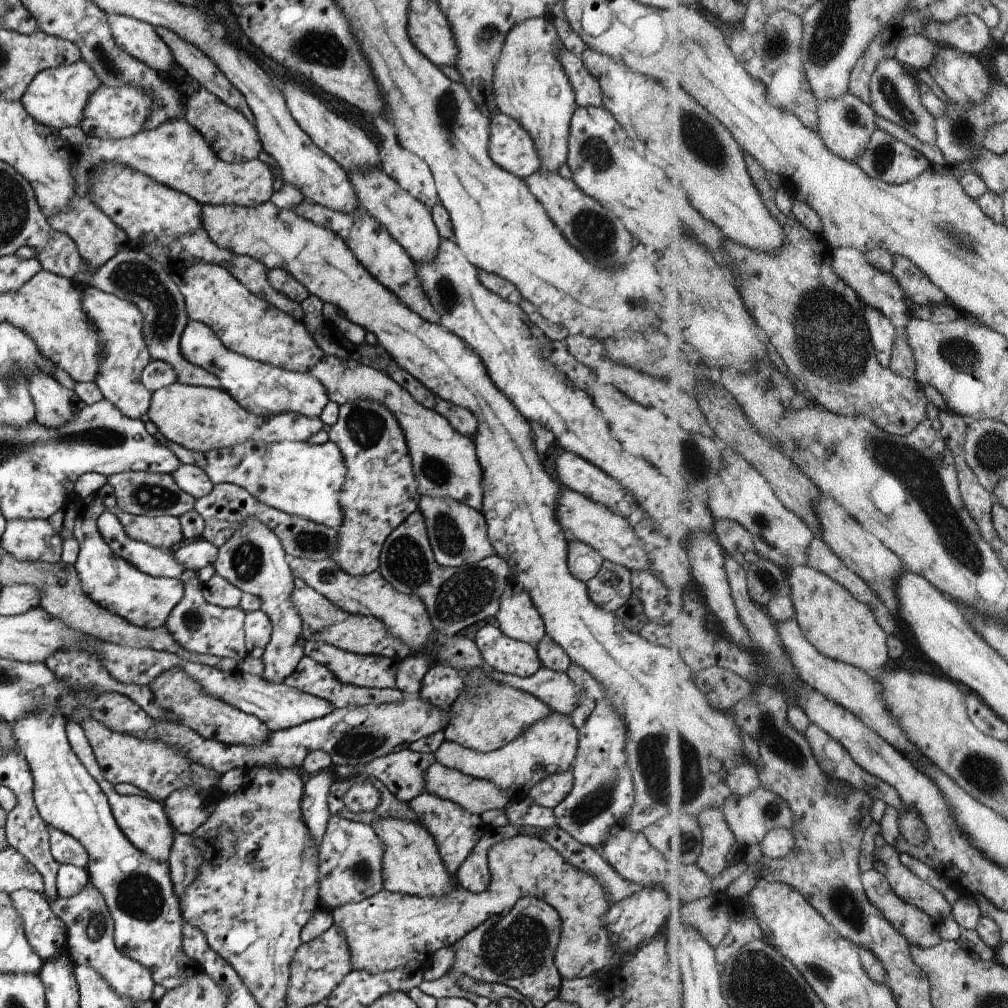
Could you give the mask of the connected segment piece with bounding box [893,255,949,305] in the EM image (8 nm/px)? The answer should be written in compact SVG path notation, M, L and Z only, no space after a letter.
M895 255L895 260L893 274L900 280L911 302L918 305L949 303L948 294L910 258Z

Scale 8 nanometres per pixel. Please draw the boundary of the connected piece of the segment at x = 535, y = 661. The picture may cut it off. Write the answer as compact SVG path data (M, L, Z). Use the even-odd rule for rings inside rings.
M486 624L476 631L473 640L489 670L528 677L542 666L534 646L505 636L499 627Z

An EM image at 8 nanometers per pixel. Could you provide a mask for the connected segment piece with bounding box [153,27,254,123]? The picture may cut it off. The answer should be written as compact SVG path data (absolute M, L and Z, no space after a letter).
M153 28L171 51L173 61L182 66L191 78L195 78L201 88L214 94L227 106L238 110L250 123L254 122L254 116L244 101L243 95L225 78L208 56L172 30Z

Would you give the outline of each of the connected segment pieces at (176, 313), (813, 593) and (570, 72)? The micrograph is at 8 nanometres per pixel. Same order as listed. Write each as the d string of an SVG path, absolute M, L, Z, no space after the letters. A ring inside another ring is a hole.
M123 249L115 253L96 271L78 272L71 280L79 286L93 287L104 293L132 302L142 318L141 334L151 360L163 361L172 366L176 382L182 385L203 385L218 388L218 380L201 367L187 362L180 354L179 339L188 321L184 298L171 279L172 273L137 249Z
M799 565L790 570L788 582L806 638L823 654L845 661L863 670L877 670L891 660L888 632L867 603L860 601L844 584L812 566Z
M561 47L557 52L557 60L565 71L567 80L571 85L575 104L577 107L603 107L601 93L598 82L588 73L579 56L571 54L565 47Z

